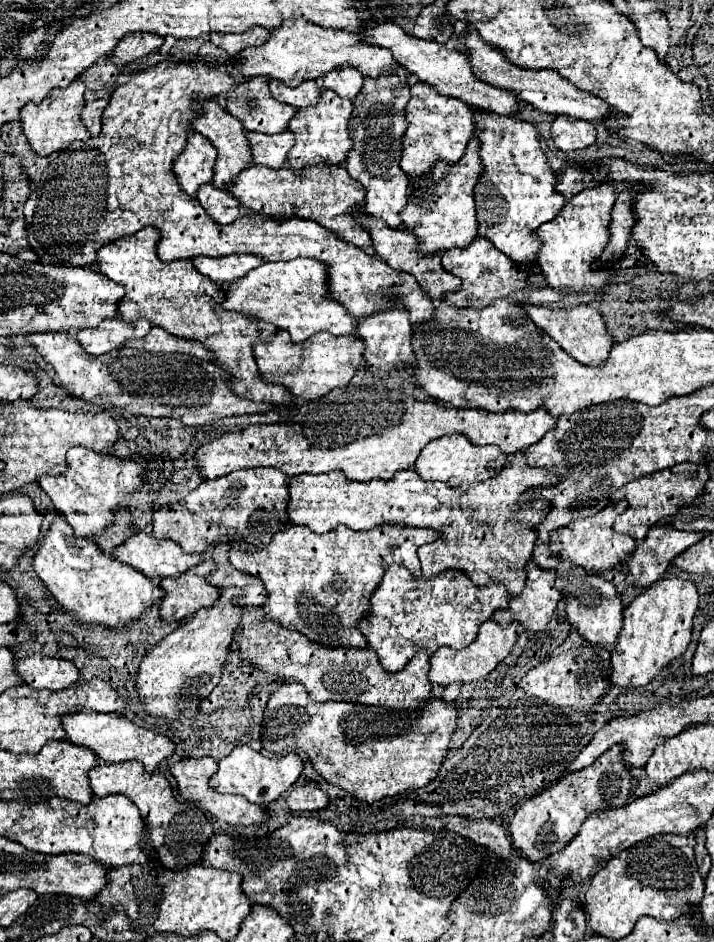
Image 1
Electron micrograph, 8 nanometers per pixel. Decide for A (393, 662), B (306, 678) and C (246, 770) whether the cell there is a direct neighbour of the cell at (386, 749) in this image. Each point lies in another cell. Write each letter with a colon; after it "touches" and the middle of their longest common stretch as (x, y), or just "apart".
A: apart
B: touches (354, 701)
C: touches (289, 751)

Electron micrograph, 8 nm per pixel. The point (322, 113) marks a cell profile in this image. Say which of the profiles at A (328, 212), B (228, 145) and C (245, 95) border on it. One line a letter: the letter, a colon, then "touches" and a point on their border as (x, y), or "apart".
A: touches (311, 165)
B: apart
C: touches (292, 119)

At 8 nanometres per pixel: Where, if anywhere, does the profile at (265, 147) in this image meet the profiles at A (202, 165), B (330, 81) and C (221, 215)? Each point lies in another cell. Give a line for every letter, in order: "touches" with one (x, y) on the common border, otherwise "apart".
A: apart
B: apart
C: apart

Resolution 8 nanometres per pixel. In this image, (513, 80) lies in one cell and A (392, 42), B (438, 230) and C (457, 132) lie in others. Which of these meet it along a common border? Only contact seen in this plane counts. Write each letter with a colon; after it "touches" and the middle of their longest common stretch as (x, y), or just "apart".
A: touches (485, 81)
B: apart
C: apart

